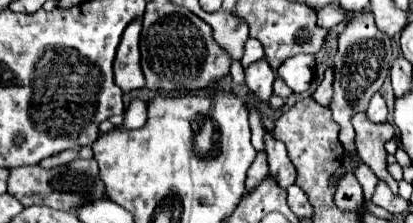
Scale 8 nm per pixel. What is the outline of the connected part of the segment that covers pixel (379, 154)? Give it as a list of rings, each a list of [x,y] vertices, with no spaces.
[[[365,112],[355,114],[351,118],[351,124],[355,126],[357,154],[375,172],[375,176],[385,180],[393,190],[393,194],[397,194],[397,182],[387,172],[387,162],[385,162],[387,152],[383,148],[383,144],[395,136],[393,126],[389,122],[371,122]]]

